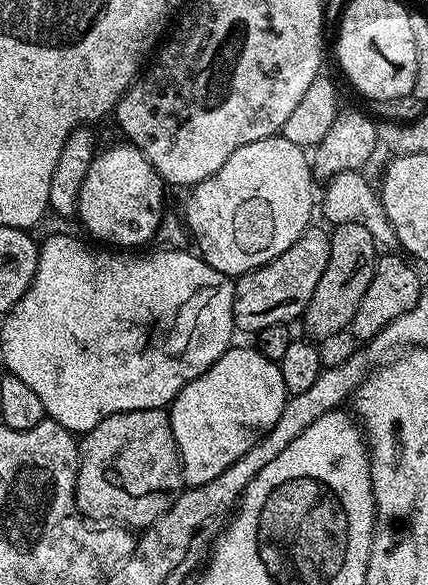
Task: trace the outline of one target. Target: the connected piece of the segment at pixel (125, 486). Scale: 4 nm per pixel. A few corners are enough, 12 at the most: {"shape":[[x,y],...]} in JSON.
{"shape":[[164,409],[83,434],[76,507],[143,531],[185,488]]}

